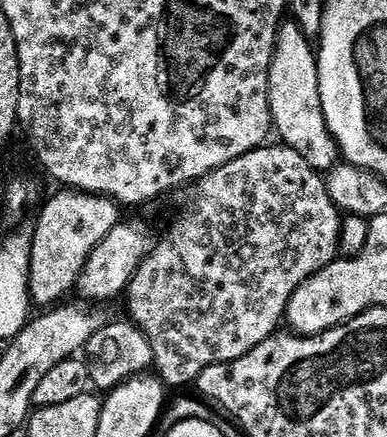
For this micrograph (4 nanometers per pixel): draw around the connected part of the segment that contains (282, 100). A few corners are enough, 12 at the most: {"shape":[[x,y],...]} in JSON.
{"shape":[[281,24],[269,107],[281,142],[328,173],[340,154],[324,119],[317,56]]}

